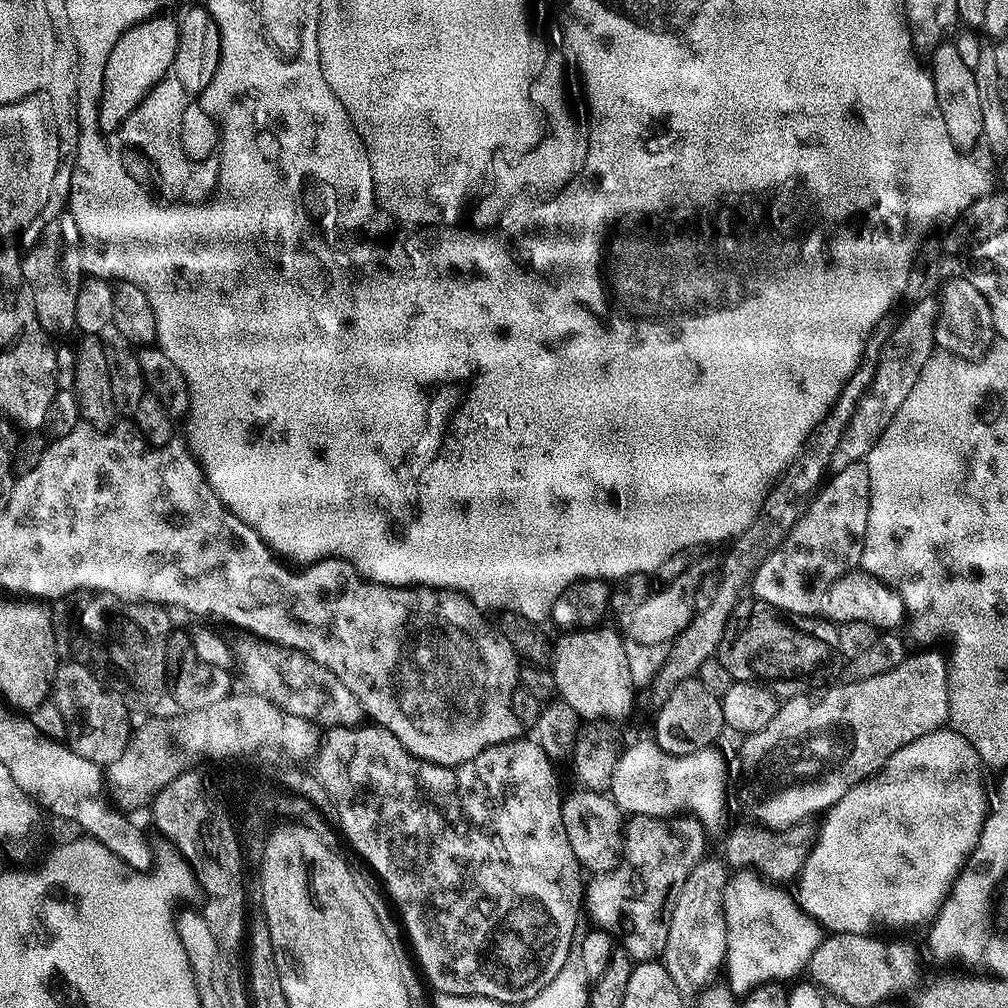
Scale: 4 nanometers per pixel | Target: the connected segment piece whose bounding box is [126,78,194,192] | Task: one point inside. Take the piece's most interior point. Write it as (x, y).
(158, 121)

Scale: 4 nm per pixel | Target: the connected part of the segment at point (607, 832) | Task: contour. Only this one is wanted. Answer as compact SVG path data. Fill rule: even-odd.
M580 790L577 796L572 796L560 805L560 817L566 826L566 838L570 838L570 850L574 850L574 858L581 869L592 871L592 874L612 874L620 867L624 850L624 828L622 827L622 813L612 801L611 795L603 792Z

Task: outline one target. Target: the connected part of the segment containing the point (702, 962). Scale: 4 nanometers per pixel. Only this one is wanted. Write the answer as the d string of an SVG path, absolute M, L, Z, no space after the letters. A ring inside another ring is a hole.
M702 858L690 870L670 914L670 930L662 963L674 978L674 986L682 994L699 994L717 979L726 954L726 914L724 913L724 887L730 879L723 859Z

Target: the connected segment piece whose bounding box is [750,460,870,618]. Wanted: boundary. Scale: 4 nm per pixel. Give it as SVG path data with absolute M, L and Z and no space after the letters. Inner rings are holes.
M855 460L844 468L835 469L827 477L826 483L815 493L811 503L800 512L798 522L788 531L785 540L762 562L762 566L754 574L750 585L751 594L764 603L761 605L777 613L791 614L796 618L811 617L815 613L812 611L819 604L821 607L828 585L833 584L838 577L855 572L861 567L866 518L870 518L870 470L864 460Z

